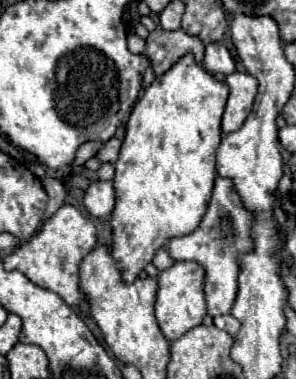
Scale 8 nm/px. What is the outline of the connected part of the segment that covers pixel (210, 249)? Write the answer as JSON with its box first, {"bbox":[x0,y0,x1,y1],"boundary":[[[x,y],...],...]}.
{"bbox":[169,178,253,318],"boundary":[[[217,178],[213,188],[213,198],[209,202],[207,214],[203,216],[199,228],[187,236],[171,238],[169,240],[169,254],[175,260],[191,260],[203,266],[205,274],[205,302],[207,302],[207,314],[211,318],[229,314],[235,296],[237,296],[237,256],[251,250],[251,238],[249,230],[253,224],[253,214],[249,214],[241,206],[239,194],[233,190],[233,182],[227,178]]]}

